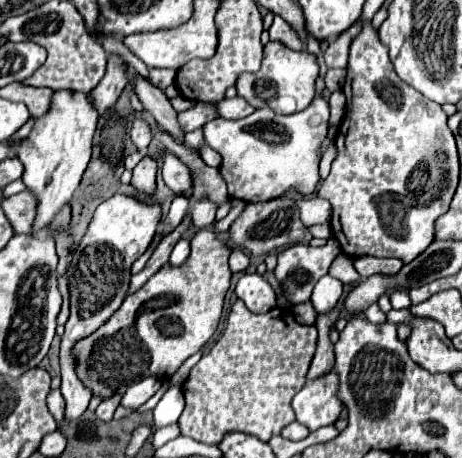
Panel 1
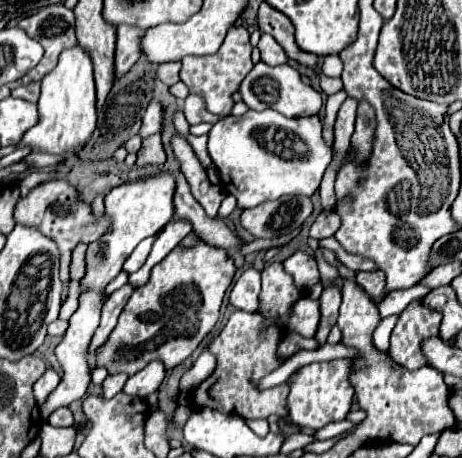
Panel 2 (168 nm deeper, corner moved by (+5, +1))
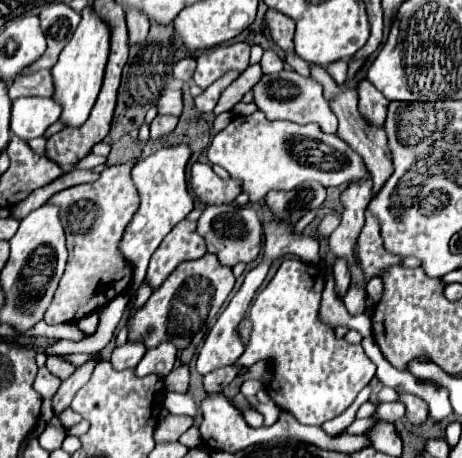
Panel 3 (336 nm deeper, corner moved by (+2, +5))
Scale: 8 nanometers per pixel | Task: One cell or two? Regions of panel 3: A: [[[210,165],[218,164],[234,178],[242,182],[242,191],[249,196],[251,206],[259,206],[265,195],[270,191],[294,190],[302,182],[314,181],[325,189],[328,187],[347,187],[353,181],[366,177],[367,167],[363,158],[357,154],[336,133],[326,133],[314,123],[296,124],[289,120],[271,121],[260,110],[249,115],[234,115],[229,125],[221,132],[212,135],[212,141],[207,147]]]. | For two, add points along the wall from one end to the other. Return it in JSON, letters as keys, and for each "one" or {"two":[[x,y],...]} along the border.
{"A":"one"}

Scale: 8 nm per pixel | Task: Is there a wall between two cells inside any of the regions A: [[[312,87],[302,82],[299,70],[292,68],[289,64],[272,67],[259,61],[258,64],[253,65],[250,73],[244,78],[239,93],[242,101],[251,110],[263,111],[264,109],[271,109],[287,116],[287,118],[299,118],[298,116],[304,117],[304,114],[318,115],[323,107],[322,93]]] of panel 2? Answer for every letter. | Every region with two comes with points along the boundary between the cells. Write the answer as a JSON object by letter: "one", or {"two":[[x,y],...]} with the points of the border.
{"A":"one"}

